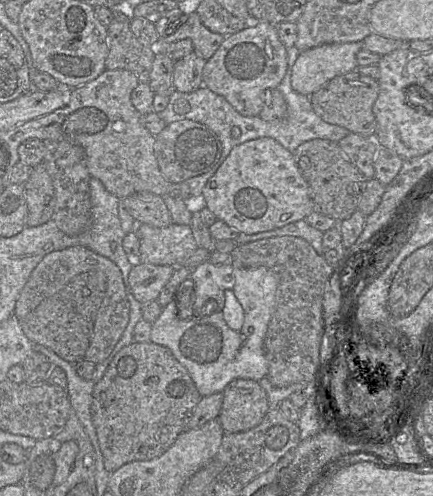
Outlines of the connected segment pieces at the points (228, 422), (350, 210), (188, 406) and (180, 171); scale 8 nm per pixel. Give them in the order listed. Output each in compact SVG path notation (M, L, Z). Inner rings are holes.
M237 378L222 393L223 403L218 419L226 433L254 428L269 410L267 394L258 381Z
M312 139L299 145L293 156L300 174L311 189L315 212L342 222L358 210L367 179L349 161L338 142Z
M132 342L123 347L110 362L103 377L96 381L92 392L91 416L92 423L96 432L99 447L103 456L105 469L113 473L126 463L138 460L151 460L162 455L176 440L178 435L187 429L190 416L201 400L202 396L198 392L188 370L174 357L171 350L153 342Z
M189 119L166 125L155 140L155 155L160 171L172 185L206 173L218 161L221 153L222 143L218 136L204 124Z

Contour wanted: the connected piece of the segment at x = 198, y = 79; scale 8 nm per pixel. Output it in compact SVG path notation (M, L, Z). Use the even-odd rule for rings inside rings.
M195 51L175 61L173 69L173 89L189 93L203 85L202 73L206 63Z

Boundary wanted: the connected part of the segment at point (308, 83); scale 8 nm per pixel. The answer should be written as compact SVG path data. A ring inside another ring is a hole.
M361 42L333 43L300 51L291 72L291 86L299 94L311 96L333 78L357 69L356 56L362 49Z

